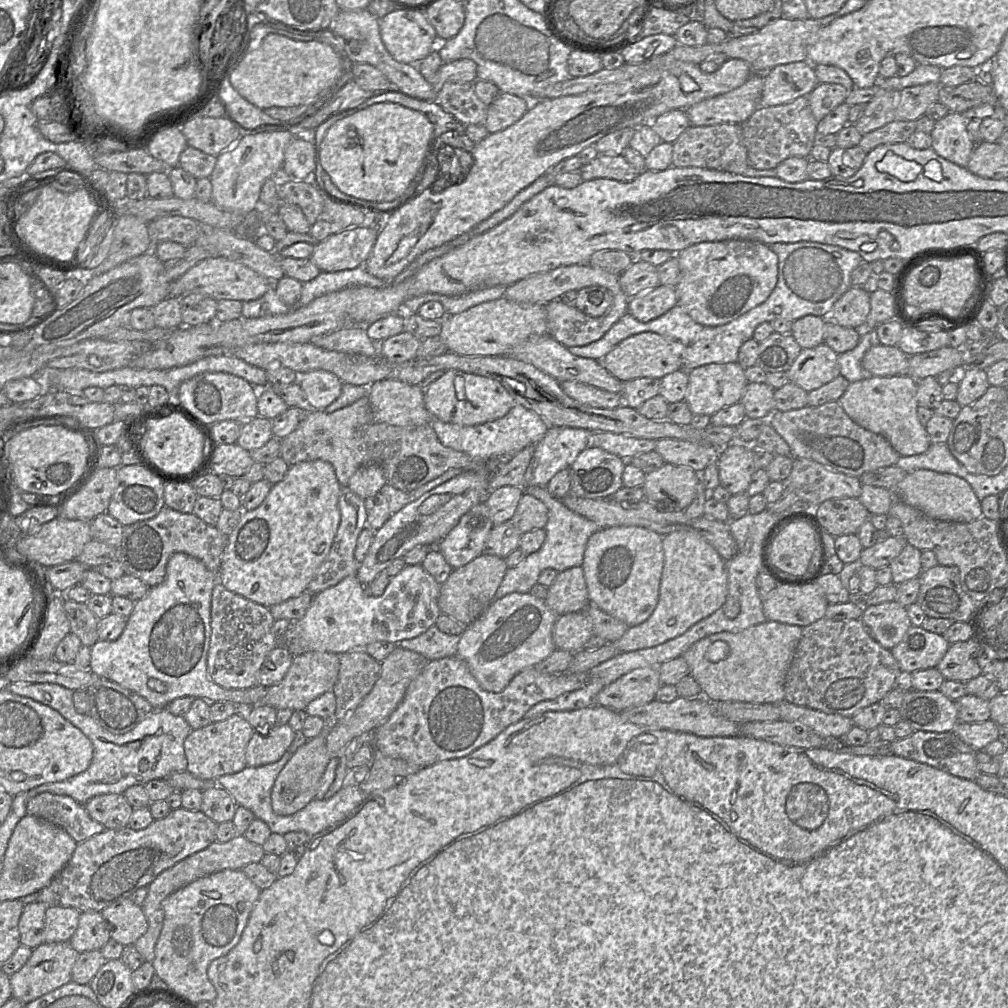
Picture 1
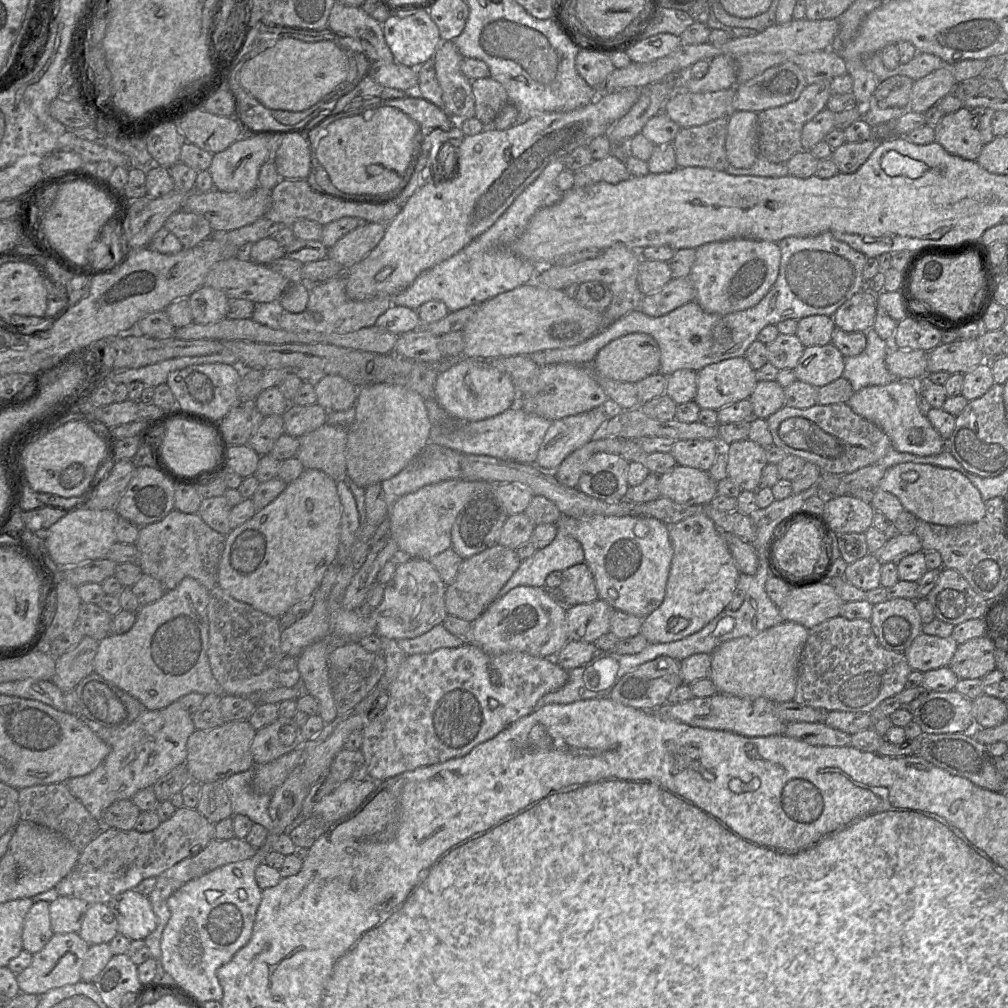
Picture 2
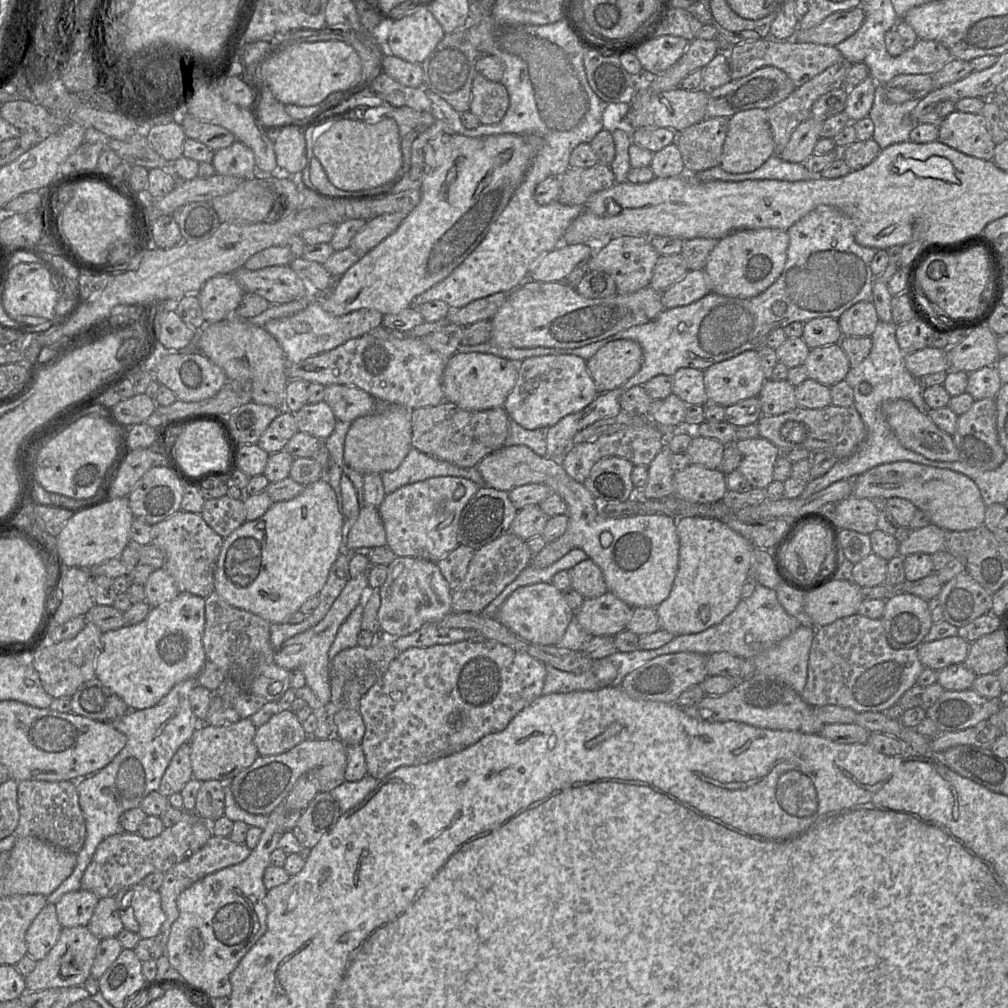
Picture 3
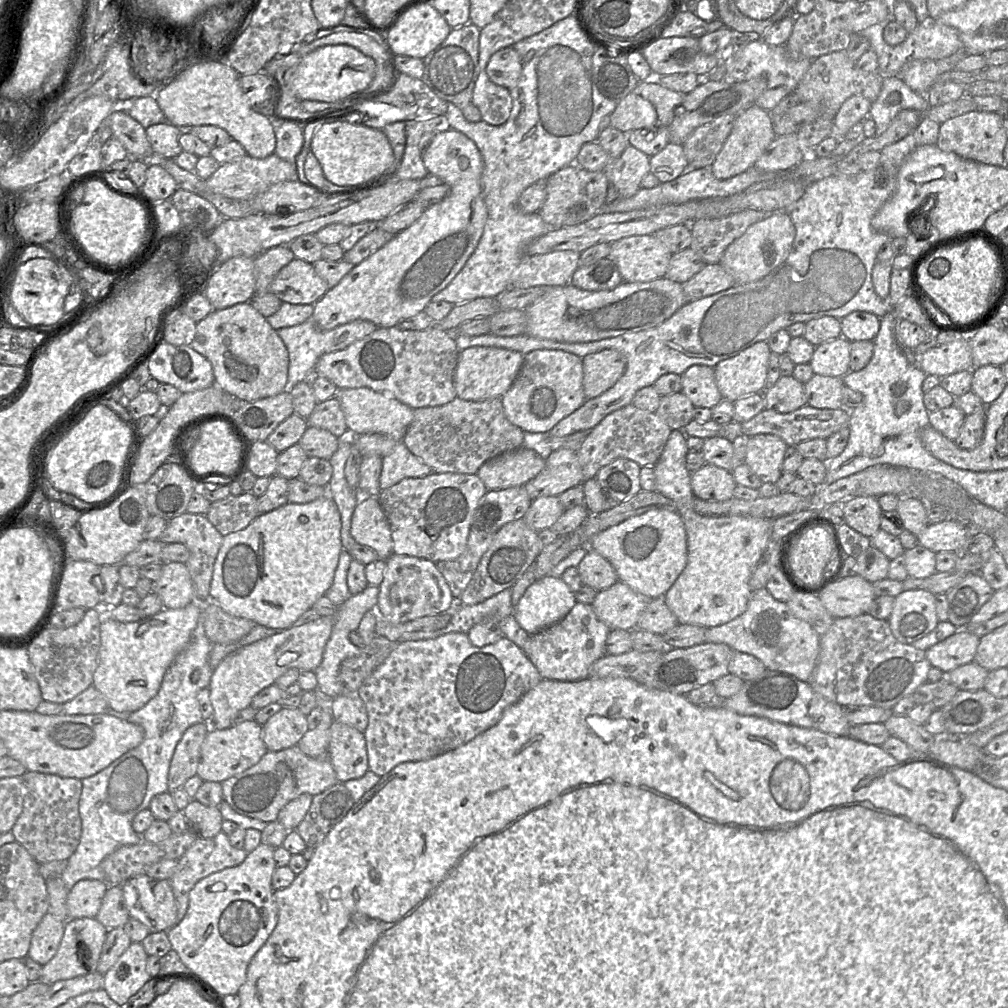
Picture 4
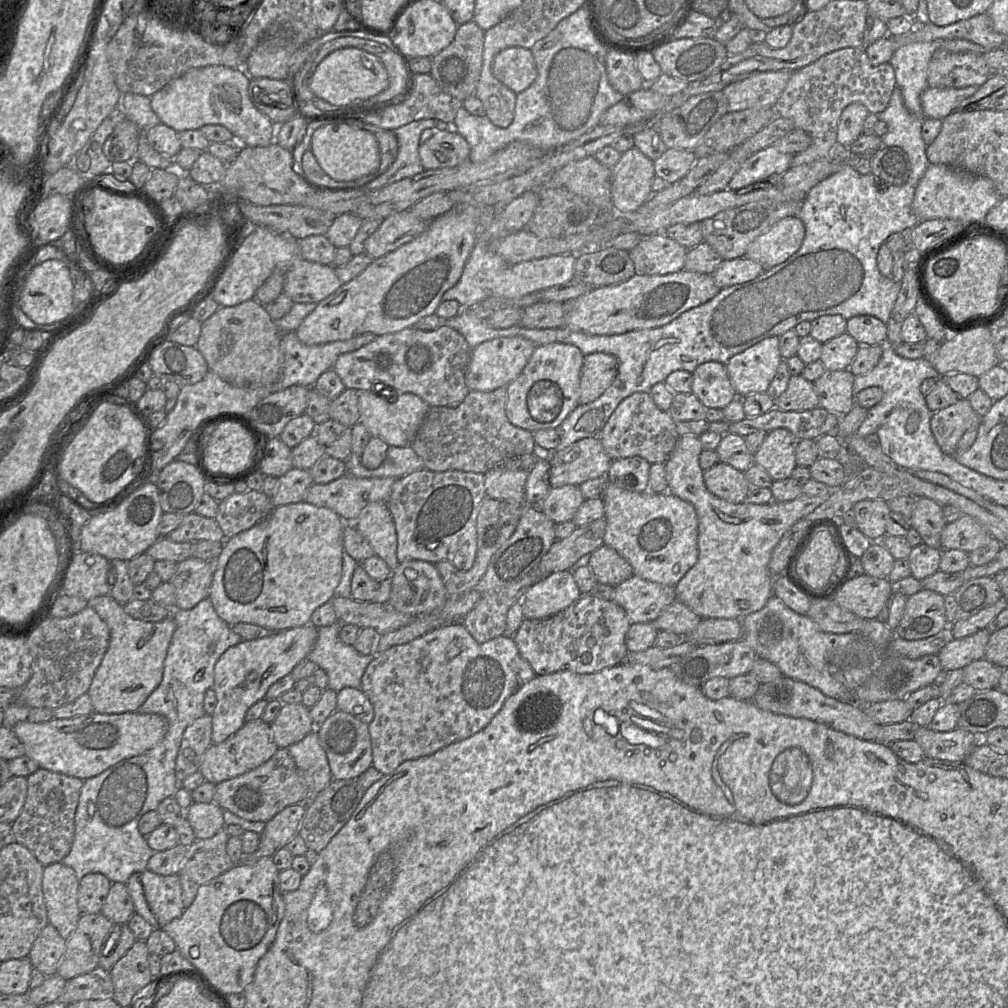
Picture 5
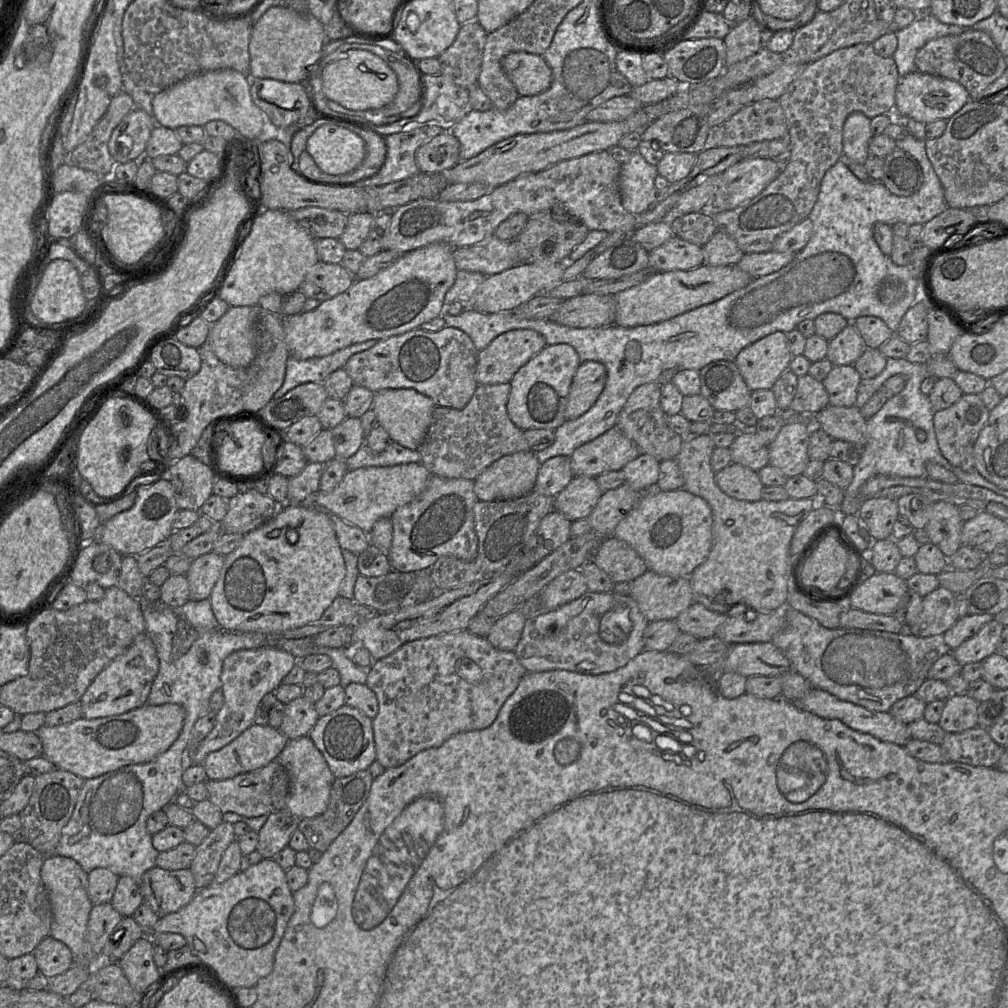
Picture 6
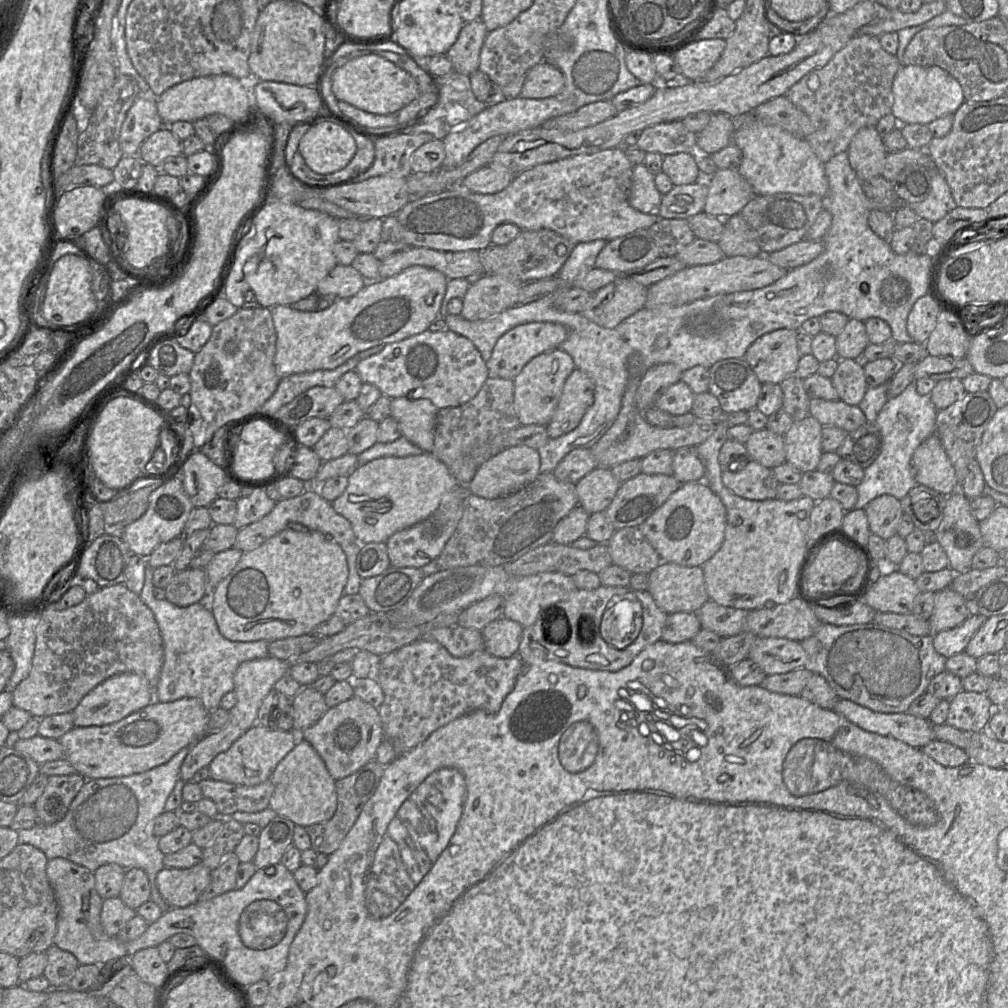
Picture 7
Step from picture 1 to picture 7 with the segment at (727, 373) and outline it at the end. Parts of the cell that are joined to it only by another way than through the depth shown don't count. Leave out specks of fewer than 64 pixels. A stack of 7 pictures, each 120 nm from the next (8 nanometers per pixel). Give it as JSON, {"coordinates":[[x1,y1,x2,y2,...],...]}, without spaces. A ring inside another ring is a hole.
{"coordinates":[[778,329,759,337,745,353,759,381,780,384,787,377,797,374,801,358,797,346,797,331]]}

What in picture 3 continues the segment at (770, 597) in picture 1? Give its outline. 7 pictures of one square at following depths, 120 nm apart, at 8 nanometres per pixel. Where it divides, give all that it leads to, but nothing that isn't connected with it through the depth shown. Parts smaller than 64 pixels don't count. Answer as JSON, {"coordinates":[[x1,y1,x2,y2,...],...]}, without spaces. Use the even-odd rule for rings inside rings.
{"coordinates":[[833,580,804,591,804,608,815,627,855,615,863,601,861,588,852,580]]}

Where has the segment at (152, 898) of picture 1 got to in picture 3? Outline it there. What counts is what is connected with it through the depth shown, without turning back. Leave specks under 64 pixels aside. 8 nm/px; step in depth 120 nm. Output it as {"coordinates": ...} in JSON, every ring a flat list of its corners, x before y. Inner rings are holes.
{"coordinates":[[213,835,199,851,184,861,176,864,164,874,163,882,158,891,166,919,162,924,158,935,155,937,164,949,168,941,171,926,179,915,177,908,178,896,193,883,205,876,223,868,241,863,250,855,250,852,251,850,245,845,245,843,237,844,231,841,228,837,218,837]]}

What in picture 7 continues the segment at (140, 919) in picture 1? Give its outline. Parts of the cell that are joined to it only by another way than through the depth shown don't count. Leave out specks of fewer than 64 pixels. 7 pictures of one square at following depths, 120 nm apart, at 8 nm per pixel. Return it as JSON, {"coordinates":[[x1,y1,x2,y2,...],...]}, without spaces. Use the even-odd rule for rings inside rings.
{"coordinates":[[202,863,190,868,164,867,156,876,157,887,170,908,187,907,197,902,209,885,211,871]]}

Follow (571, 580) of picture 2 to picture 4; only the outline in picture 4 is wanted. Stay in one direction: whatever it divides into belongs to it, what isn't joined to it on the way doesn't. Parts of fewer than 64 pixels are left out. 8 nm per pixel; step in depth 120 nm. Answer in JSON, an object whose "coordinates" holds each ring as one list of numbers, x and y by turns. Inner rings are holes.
{"coordinates":[[588,550,577,568,583,586,591,587,597,592,606,590,619,581,612,564,591,550]]}

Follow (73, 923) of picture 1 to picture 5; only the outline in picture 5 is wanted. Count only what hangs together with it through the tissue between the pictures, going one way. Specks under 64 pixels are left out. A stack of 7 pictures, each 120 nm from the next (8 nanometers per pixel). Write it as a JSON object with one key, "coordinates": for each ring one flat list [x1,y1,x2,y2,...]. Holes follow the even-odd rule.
{"coordinates":[[101,873,86,874,79,880,78,907,82,914,100,913,112,882]]}

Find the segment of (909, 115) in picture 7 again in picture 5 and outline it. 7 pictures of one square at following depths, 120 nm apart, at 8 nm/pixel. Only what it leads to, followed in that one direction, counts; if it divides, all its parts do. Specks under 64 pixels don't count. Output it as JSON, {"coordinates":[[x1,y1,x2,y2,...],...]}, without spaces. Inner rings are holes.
{"coordinates":[[979,86,965,88,927,87,921,95,921,106,926,118,943,120,957,111,962,101,972,96]]}

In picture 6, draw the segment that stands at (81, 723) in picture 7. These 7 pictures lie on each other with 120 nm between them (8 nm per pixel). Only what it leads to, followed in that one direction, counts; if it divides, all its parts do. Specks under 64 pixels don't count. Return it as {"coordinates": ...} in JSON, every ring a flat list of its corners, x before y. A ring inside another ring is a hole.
{"coordinates":[[139,635,127,650,116,657,89,685,80,699,83,717,91,720,120,715,147,704,152,683,159,670,159,658,151,638]]}

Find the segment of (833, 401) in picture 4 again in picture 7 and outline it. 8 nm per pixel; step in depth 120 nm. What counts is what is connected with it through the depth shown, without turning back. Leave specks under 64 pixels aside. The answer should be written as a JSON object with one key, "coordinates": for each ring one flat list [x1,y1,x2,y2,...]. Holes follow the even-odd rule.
{"coordinates":[[839,360,838,368,830,379,841,401,855,406,860,404,868,388,861,360]]}

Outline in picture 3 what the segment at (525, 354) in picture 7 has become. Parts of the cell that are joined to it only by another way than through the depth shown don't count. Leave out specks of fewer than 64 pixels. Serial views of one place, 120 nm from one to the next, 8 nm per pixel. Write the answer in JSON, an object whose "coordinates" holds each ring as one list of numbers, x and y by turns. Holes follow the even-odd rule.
{"coordinates":[[457,351,448,359,443,373,445,401,468,411,502,407,513,390,517,377,518,364,515,362,493,354]]}

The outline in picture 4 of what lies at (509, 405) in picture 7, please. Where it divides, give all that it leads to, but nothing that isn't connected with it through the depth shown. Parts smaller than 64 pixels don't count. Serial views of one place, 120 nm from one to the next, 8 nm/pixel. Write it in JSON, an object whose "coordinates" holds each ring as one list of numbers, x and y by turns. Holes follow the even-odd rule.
{"coordinates":[[456,397,440,406,414,409,413,419,402,442,418,459,433,469,434,473,476,474,488,460,503,453,523,447,524,432,505,416,502,399,467,401]]}

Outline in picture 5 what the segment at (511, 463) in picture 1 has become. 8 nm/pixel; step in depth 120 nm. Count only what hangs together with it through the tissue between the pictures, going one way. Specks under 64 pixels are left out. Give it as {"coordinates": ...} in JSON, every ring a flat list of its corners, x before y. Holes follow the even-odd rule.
{"coordinates":[[423,469,396,479,385,504,395,524,398,562,448,561,459,570,469,570,476,559,477,515,485,498,482,473]]}

